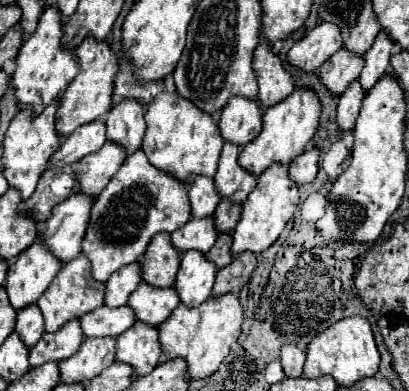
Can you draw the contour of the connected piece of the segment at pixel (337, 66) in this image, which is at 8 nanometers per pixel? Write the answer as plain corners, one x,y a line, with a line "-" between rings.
341,48
319,68
319,78
333,96
341,96
349,88
349,84
359,78
361,70
363,56
347,54
345,48

